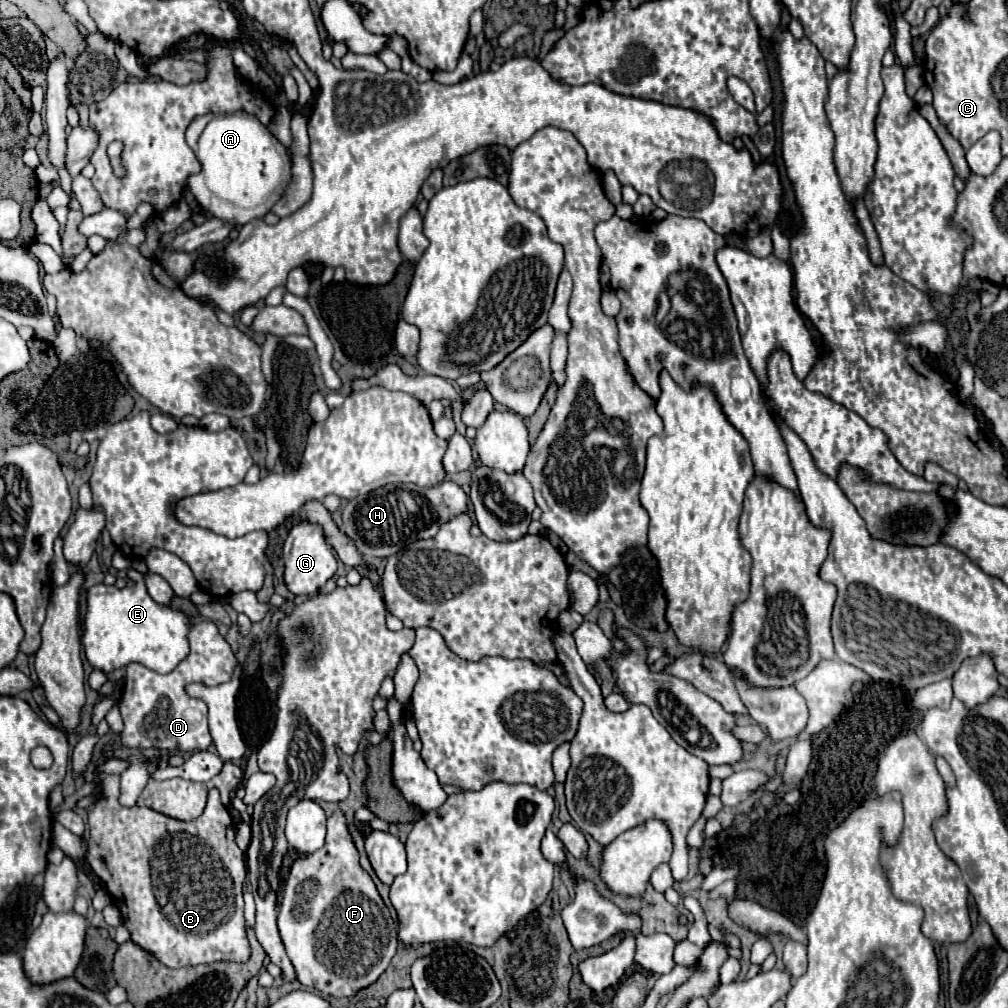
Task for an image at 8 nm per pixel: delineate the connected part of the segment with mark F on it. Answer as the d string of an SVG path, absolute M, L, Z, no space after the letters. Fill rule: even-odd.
M334 811L328 817L324 847L294 861L284 885L278 929L298 981L334 997L352 997L358 989L374 983L396 955L396 925L372 877L360 867L344 811Z

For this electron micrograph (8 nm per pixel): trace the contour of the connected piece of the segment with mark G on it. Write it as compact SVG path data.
M302 519L302 523L298 523L296 527L292 527L292 531L288 533L286 541L284 541L284 579L286 579L286 587L294 593L294 595L304 595L304 593L316 593L320 587L324 587L324 583L336 573L338 569L338 561L332 553L332 547L326 541L326 535L322 531L320 525L310 523L308 519Z

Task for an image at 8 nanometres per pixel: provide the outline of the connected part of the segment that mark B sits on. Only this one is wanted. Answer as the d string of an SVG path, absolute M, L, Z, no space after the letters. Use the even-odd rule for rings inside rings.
M104 775L98 783L98 801L88 811L90 839L86 859L110 893L112 903L120 909L130 939L172 969L212 961L246 961L248 939L242 899L246 861L234 841L234 819L220 803L218 791L210 791L200 821L178 821L150 807L122 807L118 795L120 775Z

